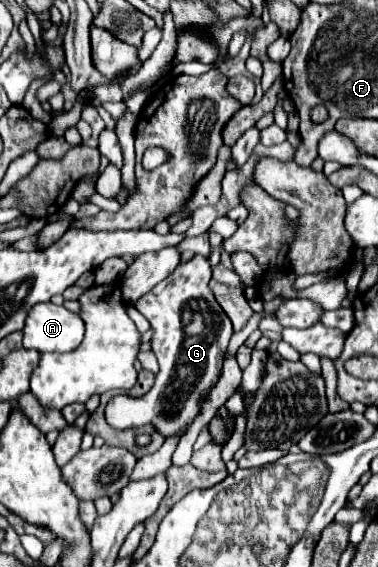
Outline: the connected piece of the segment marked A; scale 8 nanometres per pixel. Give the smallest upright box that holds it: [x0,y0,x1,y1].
[25,301,85,353]

